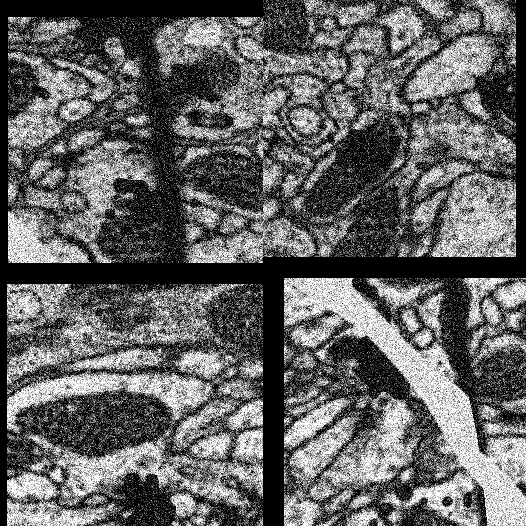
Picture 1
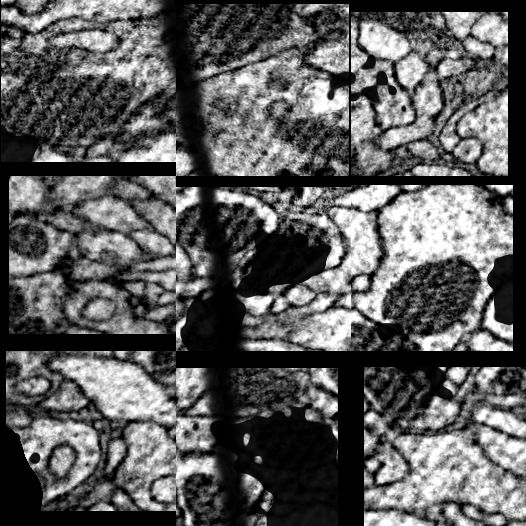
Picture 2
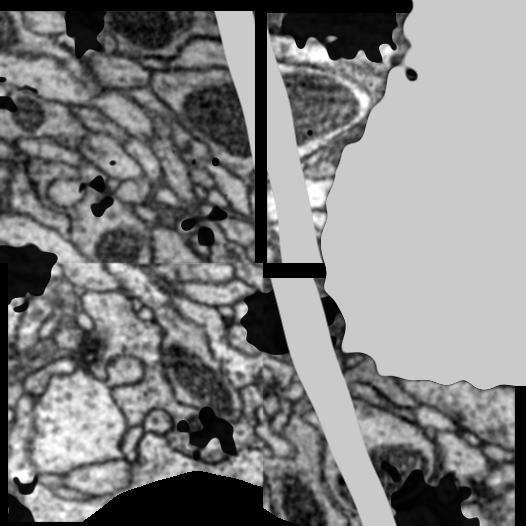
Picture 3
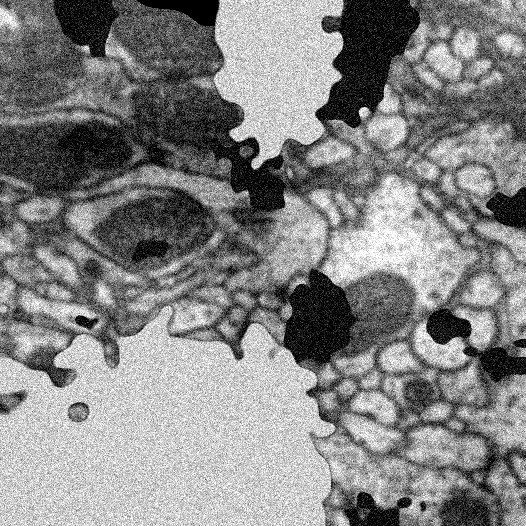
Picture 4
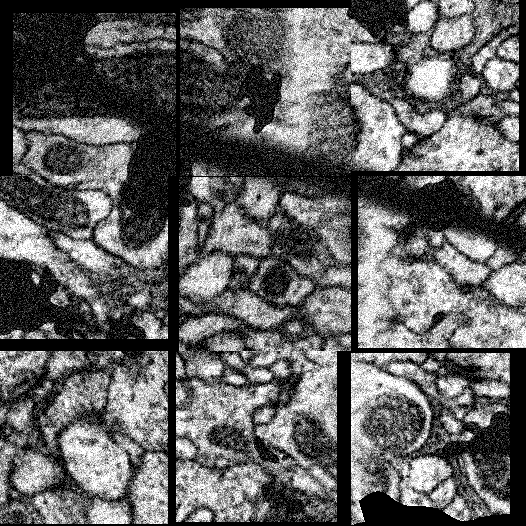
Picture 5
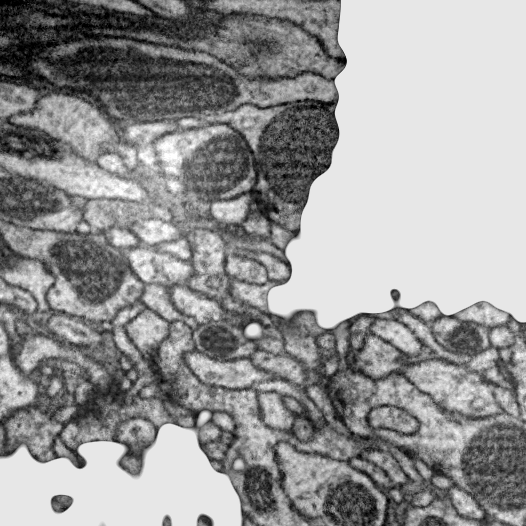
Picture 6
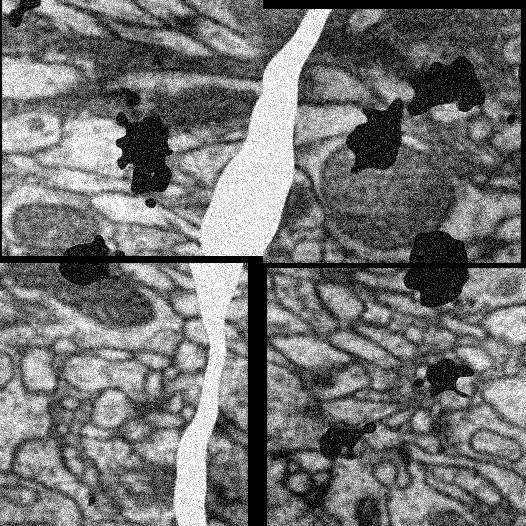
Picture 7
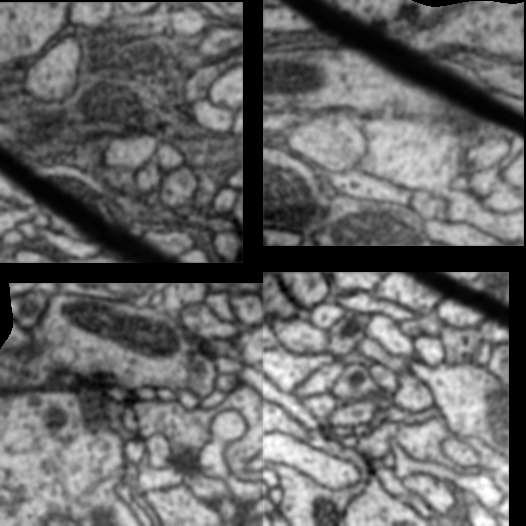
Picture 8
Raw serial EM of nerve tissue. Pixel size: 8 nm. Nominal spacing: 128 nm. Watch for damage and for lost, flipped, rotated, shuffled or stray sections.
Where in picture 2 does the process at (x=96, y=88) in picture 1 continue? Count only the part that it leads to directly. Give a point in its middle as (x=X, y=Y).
(x=449, y=139)

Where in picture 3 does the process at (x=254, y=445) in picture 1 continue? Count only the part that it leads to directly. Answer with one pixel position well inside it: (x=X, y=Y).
(x=103, y=151)

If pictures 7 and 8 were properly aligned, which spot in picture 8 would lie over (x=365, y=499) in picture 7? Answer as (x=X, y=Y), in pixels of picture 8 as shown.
(x=322, y=507)

